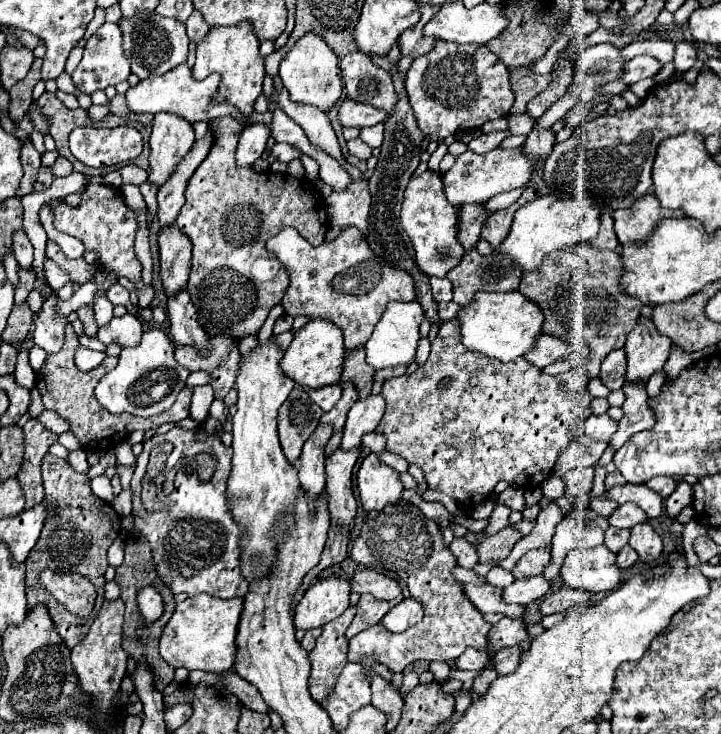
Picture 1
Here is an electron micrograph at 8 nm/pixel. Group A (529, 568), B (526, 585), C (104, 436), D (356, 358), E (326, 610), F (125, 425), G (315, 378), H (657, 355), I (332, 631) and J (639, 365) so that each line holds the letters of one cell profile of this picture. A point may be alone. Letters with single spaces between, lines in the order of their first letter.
A
B
C F
D
E
G
H J
I

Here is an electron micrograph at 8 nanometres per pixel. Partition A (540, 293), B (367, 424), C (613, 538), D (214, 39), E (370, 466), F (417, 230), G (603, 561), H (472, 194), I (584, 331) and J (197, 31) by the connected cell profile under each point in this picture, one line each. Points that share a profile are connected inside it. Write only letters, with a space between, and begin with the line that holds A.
A I
B
C
D
E
F
G
H
J

